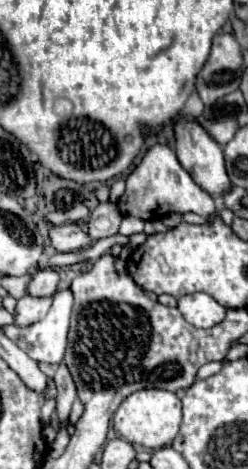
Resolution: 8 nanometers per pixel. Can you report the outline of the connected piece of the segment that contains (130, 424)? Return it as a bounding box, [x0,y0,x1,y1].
[114,390,182,450]

